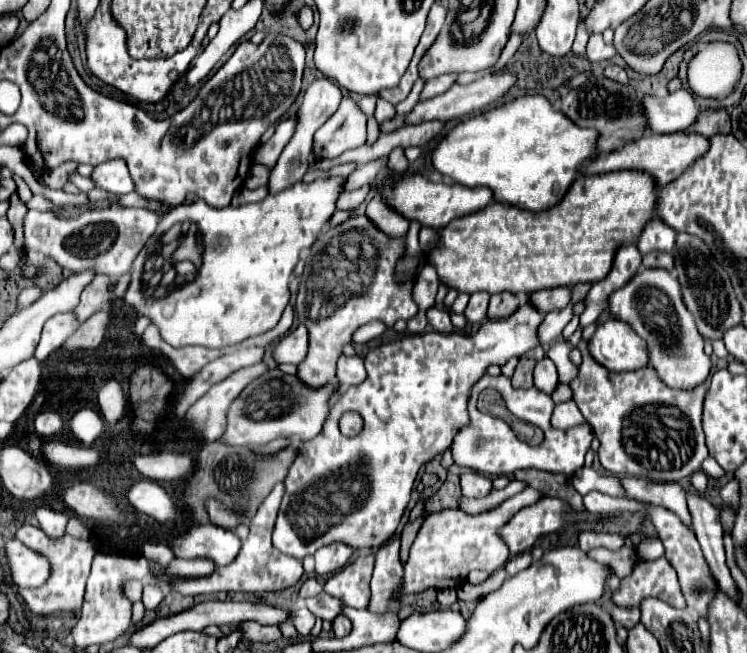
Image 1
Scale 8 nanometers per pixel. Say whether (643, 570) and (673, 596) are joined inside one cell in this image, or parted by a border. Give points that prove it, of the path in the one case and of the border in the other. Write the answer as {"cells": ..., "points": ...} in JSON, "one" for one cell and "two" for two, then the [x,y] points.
{"cells":"one","points":[[666,566]]}

